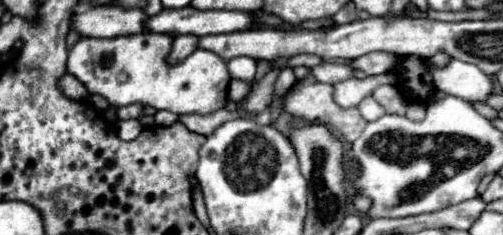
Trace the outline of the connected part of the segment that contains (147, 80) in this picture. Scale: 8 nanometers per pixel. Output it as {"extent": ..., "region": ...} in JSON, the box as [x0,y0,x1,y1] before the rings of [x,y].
{"extent":[67,33,231,115],"region":[[[147,33],[117,39],[83,37],[69,51],[67,73],[75,75],[91,95],[97,93],[117,107],[141,103],[155,107],[157,111],[167,110],[177,115],[207,115],[223,109],[227,105],[227,87],[231,81],[227,63],[213,51],[195,49],[183,63],[169,67],[165,59],[171,43],[173,37],[165,33]]]}

